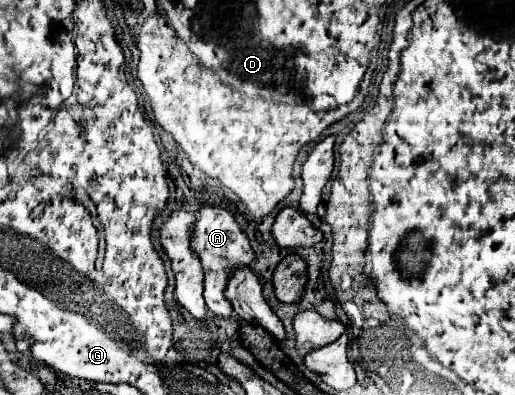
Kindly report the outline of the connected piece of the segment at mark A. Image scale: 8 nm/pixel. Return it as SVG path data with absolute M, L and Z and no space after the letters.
M204 205L196 217L198 217L196 237L192 237L192 247L200 255L200 261L204 267L204 299L206 299L206 305L214 315L232 317L234 309L230 307L230 301L226 301L226 297L224 297L226 281L230 279L230 273L234 273L234 269L252 267L256 261L256 255L250 247L246 233L238 227L236 219L226 209Z

